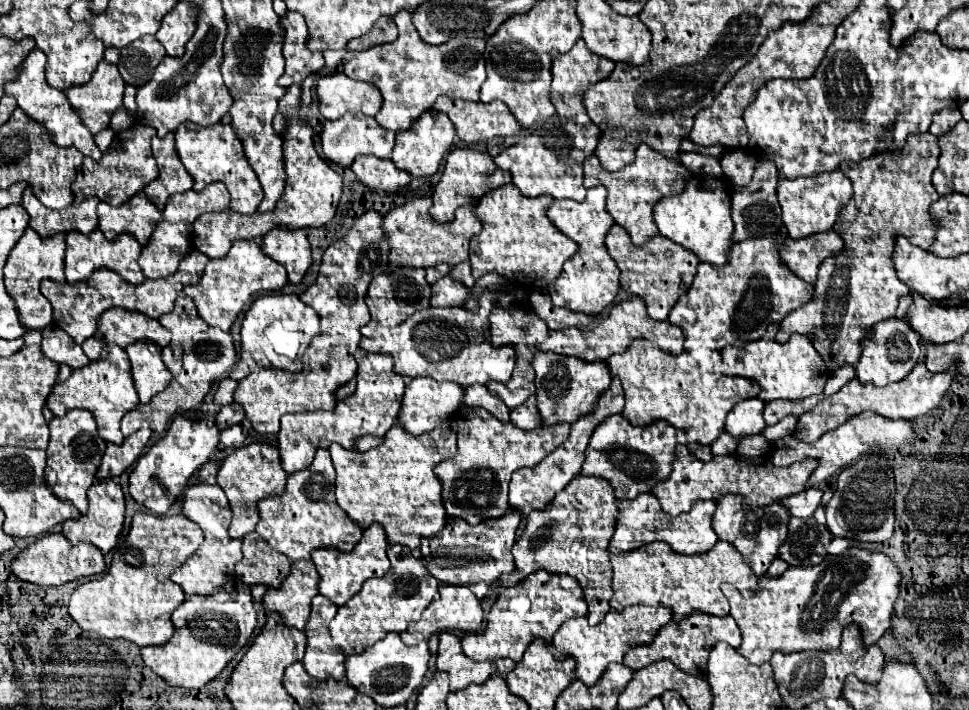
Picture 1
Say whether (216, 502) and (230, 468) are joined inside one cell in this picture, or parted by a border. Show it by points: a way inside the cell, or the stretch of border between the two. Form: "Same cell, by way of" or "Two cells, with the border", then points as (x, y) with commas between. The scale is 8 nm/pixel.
Two cells, with the border (213, 481), (224, 490), (230, 510), (232, 511), (228, 534), (232, 538), (241, 539)

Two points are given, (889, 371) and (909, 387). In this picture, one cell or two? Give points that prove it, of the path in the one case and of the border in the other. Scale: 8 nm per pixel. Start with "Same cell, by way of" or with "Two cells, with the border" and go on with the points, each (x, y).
Two cells, with the border (856, 379), (860, 380), (862, 384), (872, 383), (874, 386), (884, 387), (903, 380), (919, 362)

